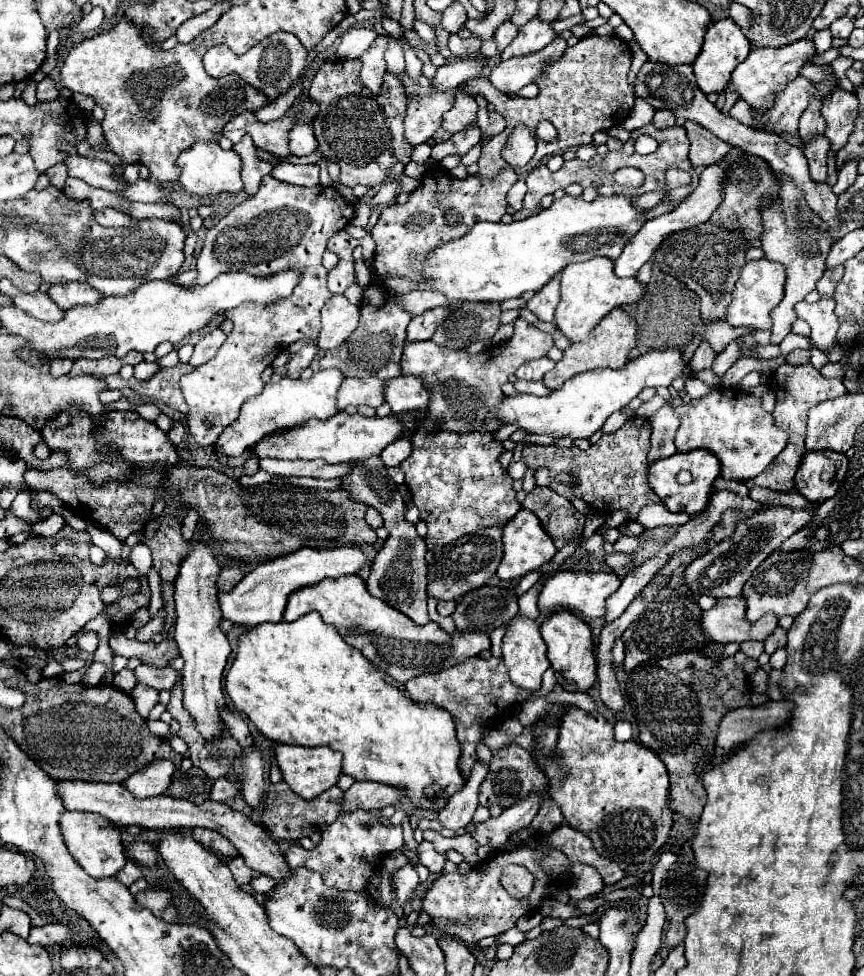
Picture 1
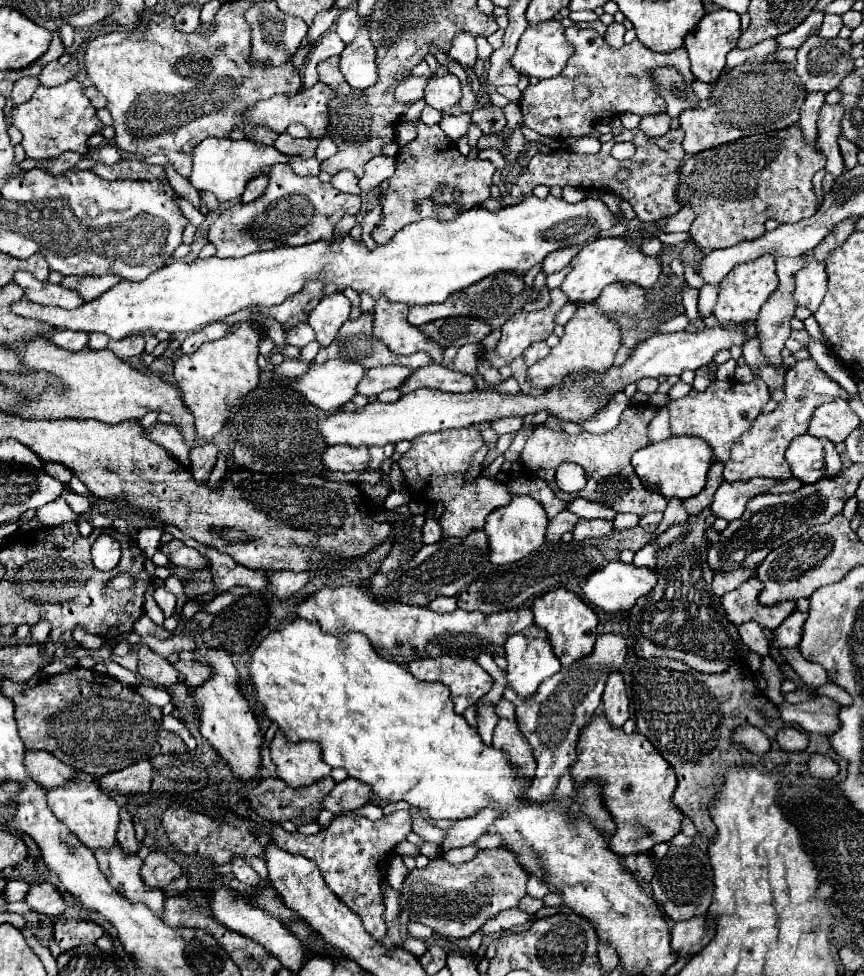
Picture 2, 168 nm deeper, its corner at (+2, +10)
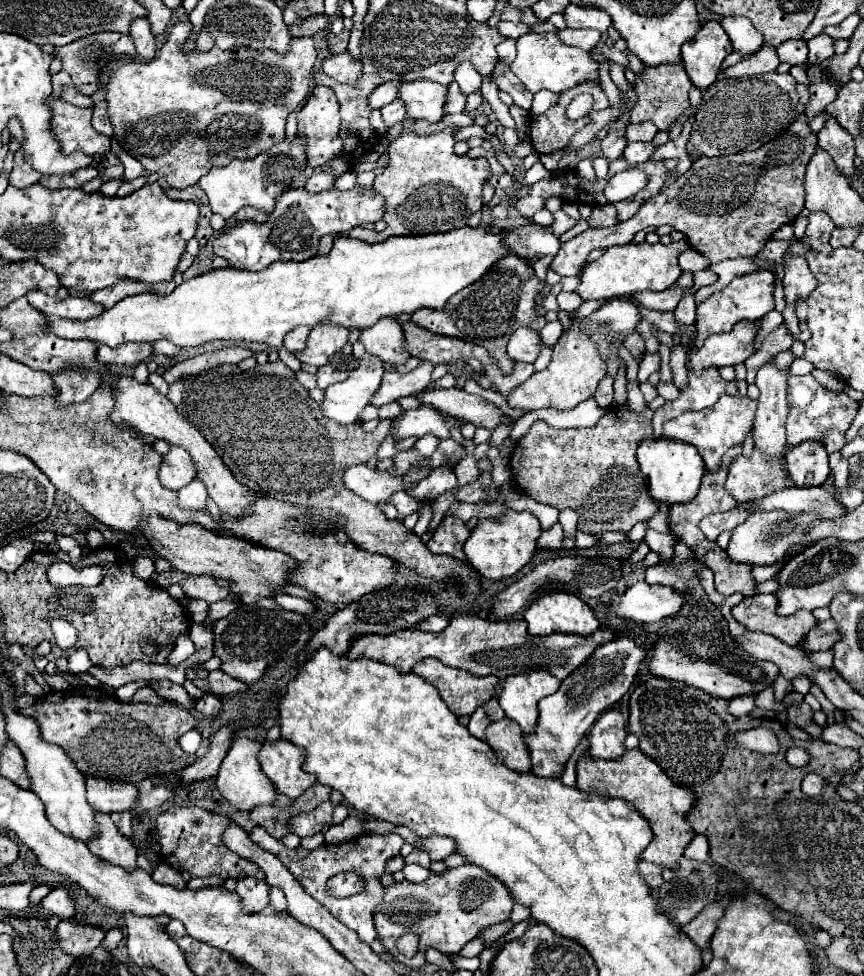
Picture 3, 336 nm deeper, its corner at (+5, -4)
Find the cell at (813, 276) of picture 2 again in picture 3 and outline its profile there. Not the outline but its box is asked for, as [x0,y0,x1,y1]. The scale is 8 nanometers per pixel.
[784,254,816,320]

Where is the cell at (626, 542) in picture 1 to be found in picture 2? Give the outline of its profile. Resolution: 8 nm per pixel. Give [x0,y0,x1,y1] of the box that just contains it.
[573,519,613,540]

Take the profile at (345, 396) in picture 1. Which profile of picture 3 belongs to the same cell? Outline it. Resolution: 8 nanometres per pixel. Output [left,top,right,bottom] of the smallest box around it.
[372,360,434,406]

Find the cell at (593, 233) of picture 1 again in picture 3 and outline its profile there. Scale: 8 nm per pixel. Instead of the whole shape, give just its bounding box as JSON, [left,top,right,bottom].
[50,224,560,350]

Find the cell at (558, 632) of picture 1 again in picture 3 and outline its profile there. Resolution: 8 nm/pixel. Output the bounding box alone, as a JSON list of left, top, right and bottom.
[524,592,600,636]

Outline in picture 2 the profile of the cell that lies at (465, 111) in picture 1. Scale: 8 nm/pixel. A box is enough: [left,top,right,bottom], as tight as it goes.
[425,74,461,112]

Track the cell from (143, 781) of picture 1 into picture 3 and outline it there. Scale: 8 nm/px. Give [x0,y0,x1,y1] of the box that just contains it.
[86,778,136,812]

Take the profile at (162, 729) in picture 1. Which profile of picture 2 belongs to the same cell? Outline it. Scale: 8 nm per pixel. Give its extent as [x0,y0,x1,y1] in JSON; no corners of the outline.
[161,715,197,751]

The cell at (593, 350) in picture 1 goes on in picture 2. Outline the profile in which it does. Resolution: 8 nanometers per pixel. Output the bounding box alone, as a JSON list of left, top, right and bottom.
[529,304,621,388]

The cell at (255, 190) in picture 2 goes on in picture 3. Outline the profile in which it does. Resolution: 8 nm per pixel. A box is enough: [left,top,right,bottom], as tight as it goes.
[234,208,268,222]

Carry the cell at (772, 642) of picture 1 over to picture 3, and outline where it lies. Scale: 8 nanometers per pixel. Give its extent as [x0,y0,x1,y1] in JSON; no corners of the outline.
[800,620,840,652]

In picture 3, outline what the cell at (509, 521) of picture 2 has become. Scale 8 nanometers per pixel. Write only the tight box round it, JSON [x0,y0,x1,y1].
[464,510,542,580]

